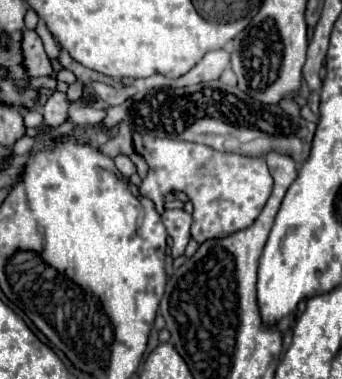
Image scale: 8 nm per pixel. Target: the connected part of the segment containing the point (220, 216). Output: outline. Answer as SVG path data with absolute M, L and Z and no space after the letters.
M134 133L134 149L138 155L142 155L148 163L148 175L140 185L140 193L154 201L159 214L165 211L164 195L171 191L186 191L188 199L194 205L194 223L192 223L192 237L202 243L212 237L224 237L238 229L244 229L254 223L254 219L260 215L262 207L266 205L270 193L272 193L272 177L268 173L264 157L246 157L236 153L222 153L202 143L188 143L182 139L156 139L152 135L140 135Z

